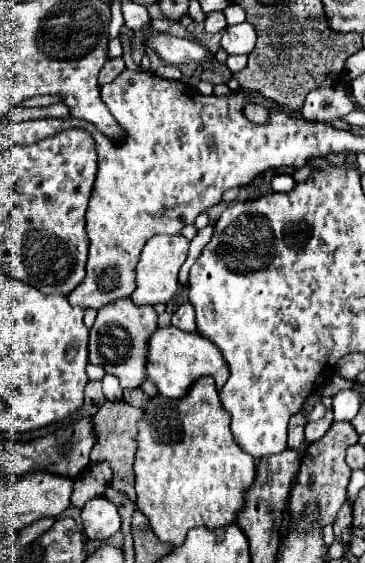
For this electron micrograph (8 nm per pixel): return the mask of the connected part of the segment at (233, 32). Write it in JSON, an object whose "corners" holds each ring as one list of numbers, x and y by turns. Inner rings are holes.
{"corners":[[241,22,237,26,227,26,225,32,221,32,219,46,227,54,249,54,255,48,257,32,249,22]]}

